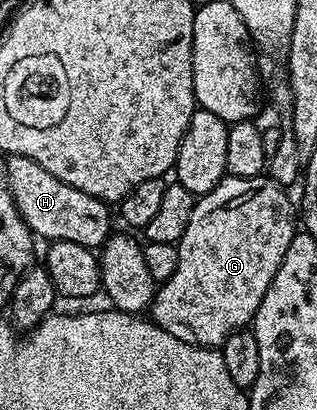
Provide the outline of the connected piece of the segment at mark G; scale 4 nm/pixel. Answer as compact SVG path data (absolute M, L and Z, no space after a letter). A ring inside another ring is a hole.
M261 173L254 177L228 175L221 179L220 184L213 191L199 196L194 205L194 213L190 213L190 222L186 225L186 233L182 233L179 243L176 244L178 269L169 279L163 280L157 286L156 298L152 300L150 308L151 322L155 323L157 327L166 329L166 333L178 337L178 341L186 341L190 345L211 347L213 349L223 347L224 342L235 335L237 331L245 330L255 320L258 305L262 305L262 297L266 297L266 289L270 289L270 281L274 281L274 273L278 273L278 269L286 257L286 249L290 249L290 241L298 233L298 215L297 212L296 215L292 212L292 203L288 200L288 194L289 192L280 184L268 178L267 174Z

